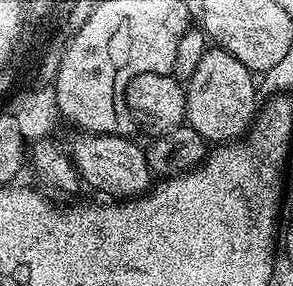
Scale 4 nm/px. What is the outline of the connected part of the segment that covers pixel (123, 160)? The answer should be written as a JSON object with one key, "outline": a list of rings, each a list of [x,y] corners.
{"outline":[[[82,133],[77,136],[78,143],[74,143],[68,147],[68,154],[74,166],[78,169],[81,182],[86,183],[94,191],[99,191],[99,196],[113,197],[115,200],[121,201],[131,197],[137,197],[147,190],[152,183],[152,172],[143,144],[133,143],[133,138],[125,135],[108,135],[105,133]]]}

